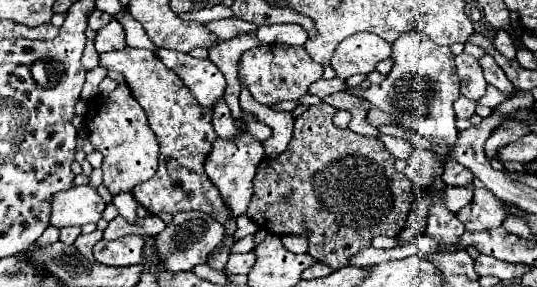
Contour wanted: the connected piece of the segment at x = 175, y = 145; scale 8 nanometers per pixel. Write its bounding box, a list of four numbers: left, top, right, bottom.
[99,48,237,238]

